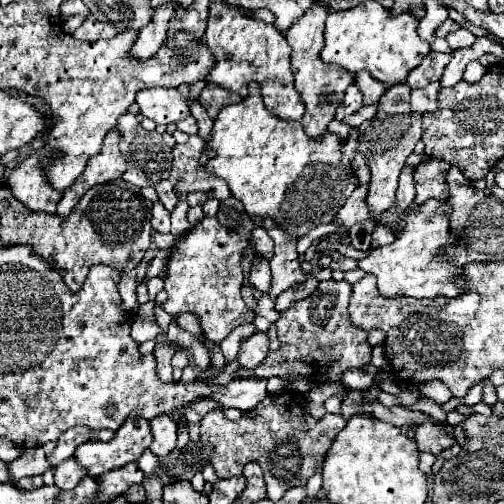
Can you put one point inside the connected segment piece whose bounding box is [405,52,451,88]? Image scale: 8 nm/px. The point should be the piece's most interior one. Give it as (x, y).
(431, 69)

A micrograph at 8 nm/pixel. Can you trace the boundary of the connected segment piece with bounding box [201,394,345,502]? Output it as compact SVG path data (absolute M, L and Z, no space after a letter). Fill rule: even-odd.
M277 394L267 396L257 408L255 416L241 416L239 420L227 420L223 408L211 410L201 420L201 440L213 442L213 468L219 478L239 476L243 466L257 460L263 468L263 478L267 484L267 498L277 502L293 486L303 486L309 476L323 462L323 456L331 448L331 440L345 426L343 416L325 414L323 420L315 420L305 406L305 398L299 394Z

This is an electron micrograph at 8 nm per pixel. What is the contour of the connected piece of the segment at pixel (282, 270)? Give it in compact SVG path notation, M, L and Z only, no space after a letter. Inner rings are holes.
M263 220L261 226L275 240L275 256L269 262L273 272L273 284L269 296L275 300L283 290L301 284L305 280L305 272L301 270L301 264L297 260L297 250L295 250L297 238L281 230L273 220Z

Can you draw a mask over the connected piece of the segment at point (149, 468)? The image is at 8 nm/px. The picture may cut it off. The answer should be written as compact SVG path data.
M149 450L143 452L143 456L139 458L139 468L145 472L145 476L151 476L153 470L155 470L155 466L157 466L157 458Z

